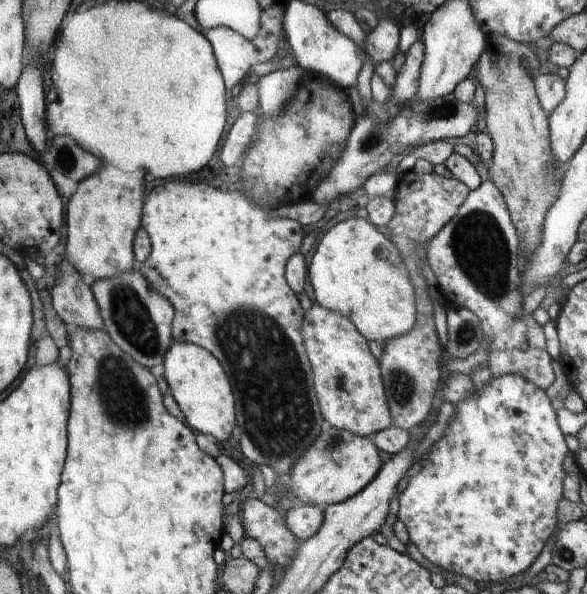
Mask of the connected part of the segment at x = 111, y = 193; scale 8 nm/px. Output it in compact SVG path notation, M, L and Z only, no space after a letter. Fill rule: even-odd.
M102 166L96 174L82 180L78 184L76 192L68 200L67 226L68 238L66 244L66 256L70 264L89 281L112 278L120 272L128 272L136 266L135 247L132 248L136 230L140 228L140 210L144 200L144 180L142 172L124 174L122 170L116 170L114 166Z

